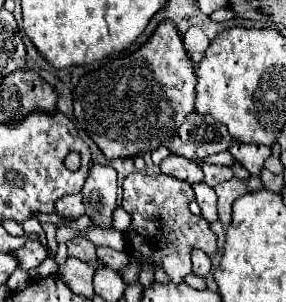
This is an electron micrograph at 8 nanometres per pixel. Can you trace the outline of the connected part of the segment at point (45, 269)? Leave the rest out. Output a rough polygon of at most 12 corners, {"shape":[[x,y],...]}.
{"shape":[[49,258],[39,267],[29,270],[34,279],[55,275],[57,263]]}

